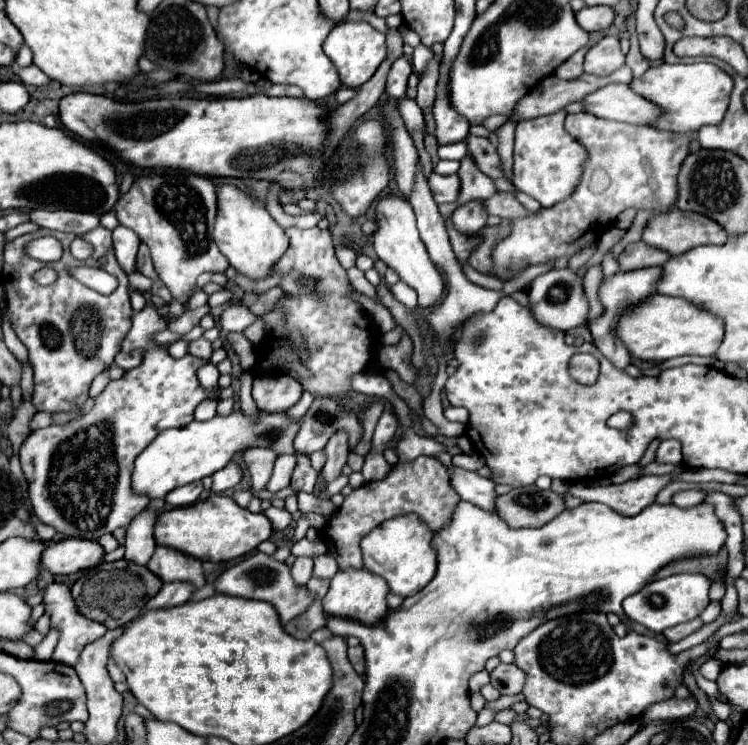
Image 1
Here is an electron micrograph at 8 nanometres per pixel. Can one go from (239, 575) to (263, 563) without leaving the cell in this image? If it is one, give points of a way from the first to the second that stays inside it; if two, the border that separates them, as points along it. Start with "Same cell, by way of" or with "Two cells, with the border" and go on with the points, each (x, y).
Same cell, by way of (249, 565)

